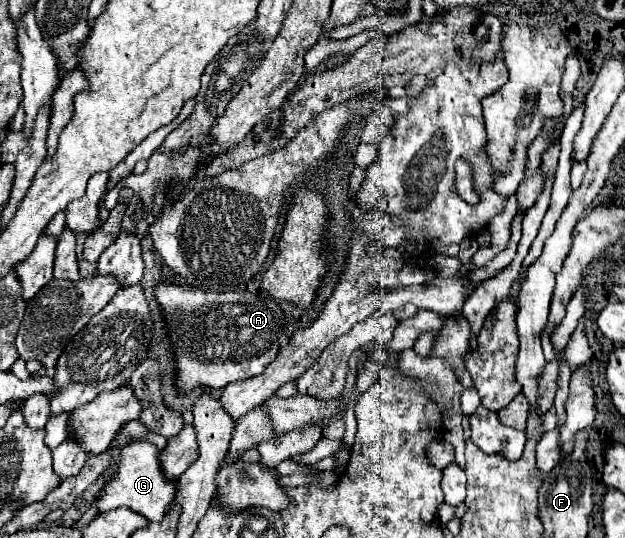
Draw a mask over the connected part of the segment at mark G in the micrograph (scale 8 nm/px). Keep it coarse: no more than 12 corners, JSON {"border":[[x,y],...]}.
{"border":[[147,441],[121,449],[99,511],[129,507],[161,521],[175,487],[161,449]]}

